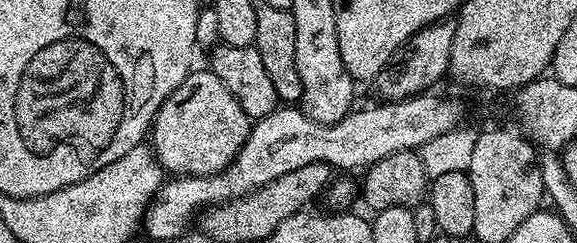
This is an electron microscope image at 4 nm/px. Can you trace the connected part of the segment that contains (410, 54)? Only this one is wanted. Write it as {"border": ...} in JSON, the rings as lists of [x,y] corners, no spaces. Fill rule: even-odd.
{"border":[[[441,19],[437,23],[419,29],[389,59],[375,80],[380,98],[385,101],[410,99],[413,95],[428,92],[441,78],[449,75],[451,41],[455,41],[456,22]]]}

